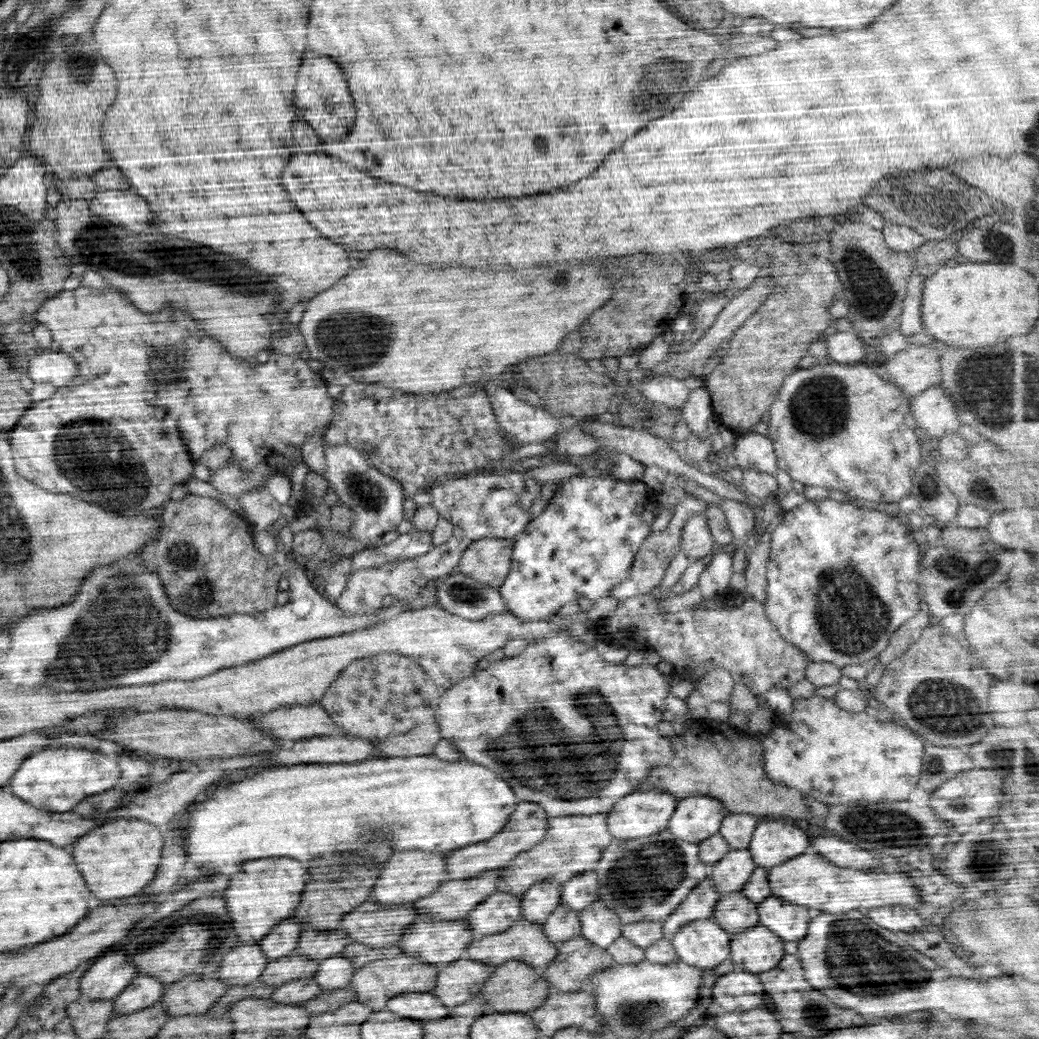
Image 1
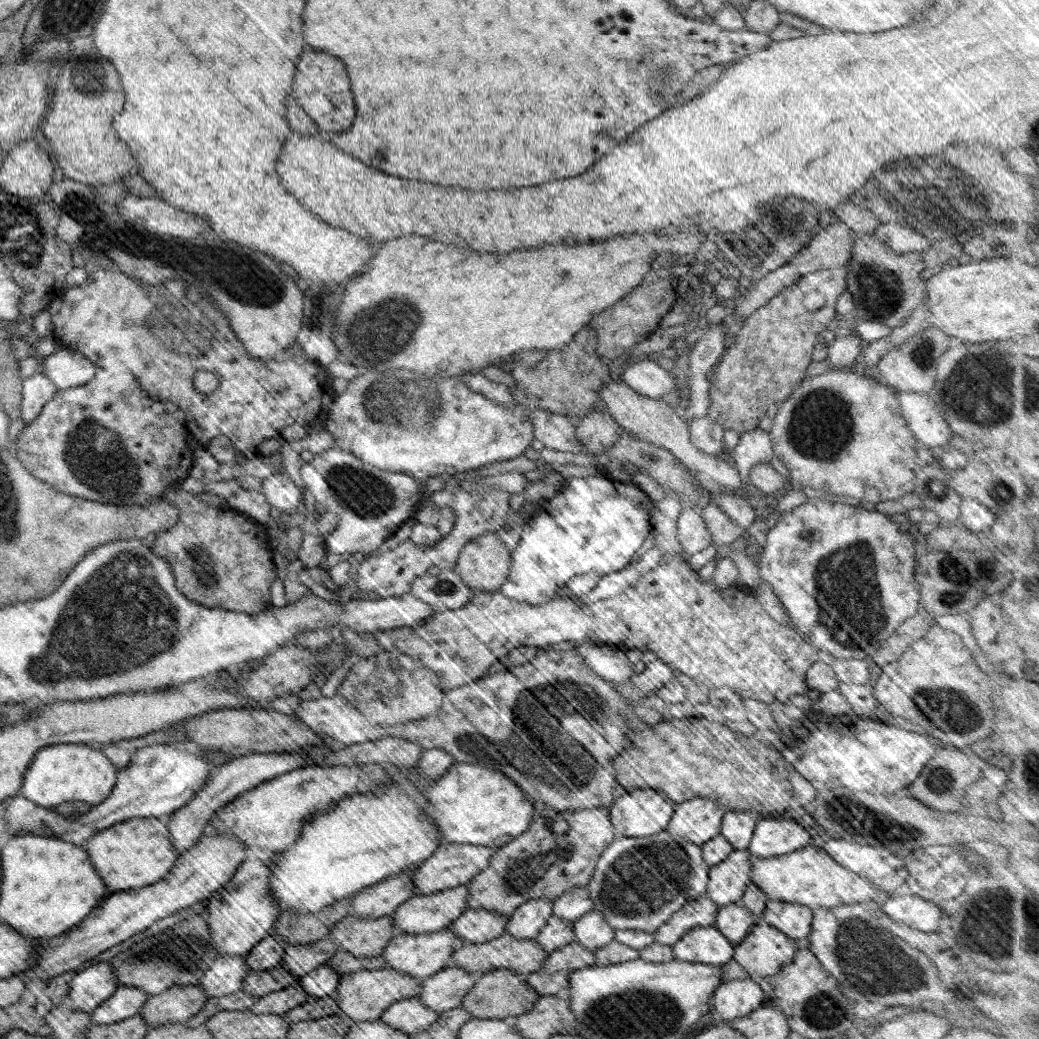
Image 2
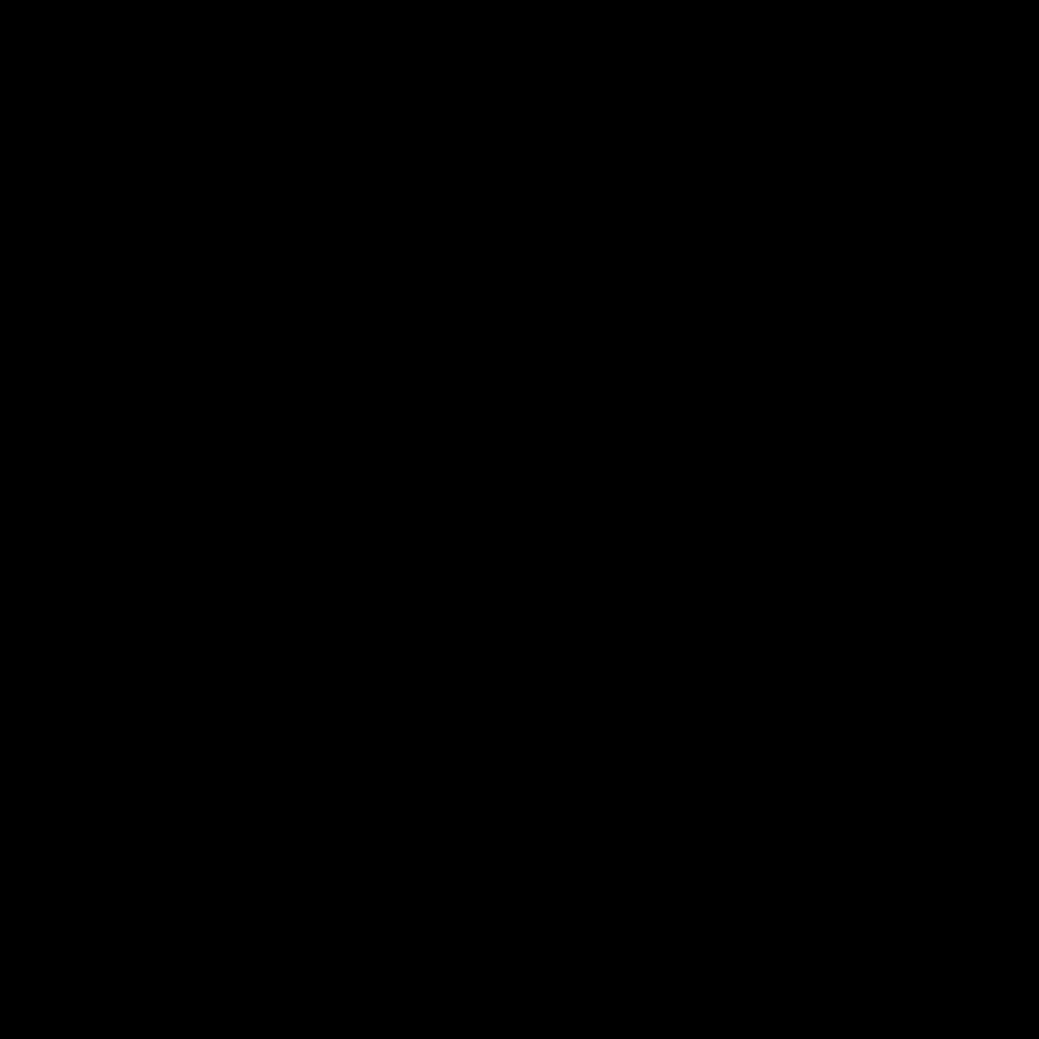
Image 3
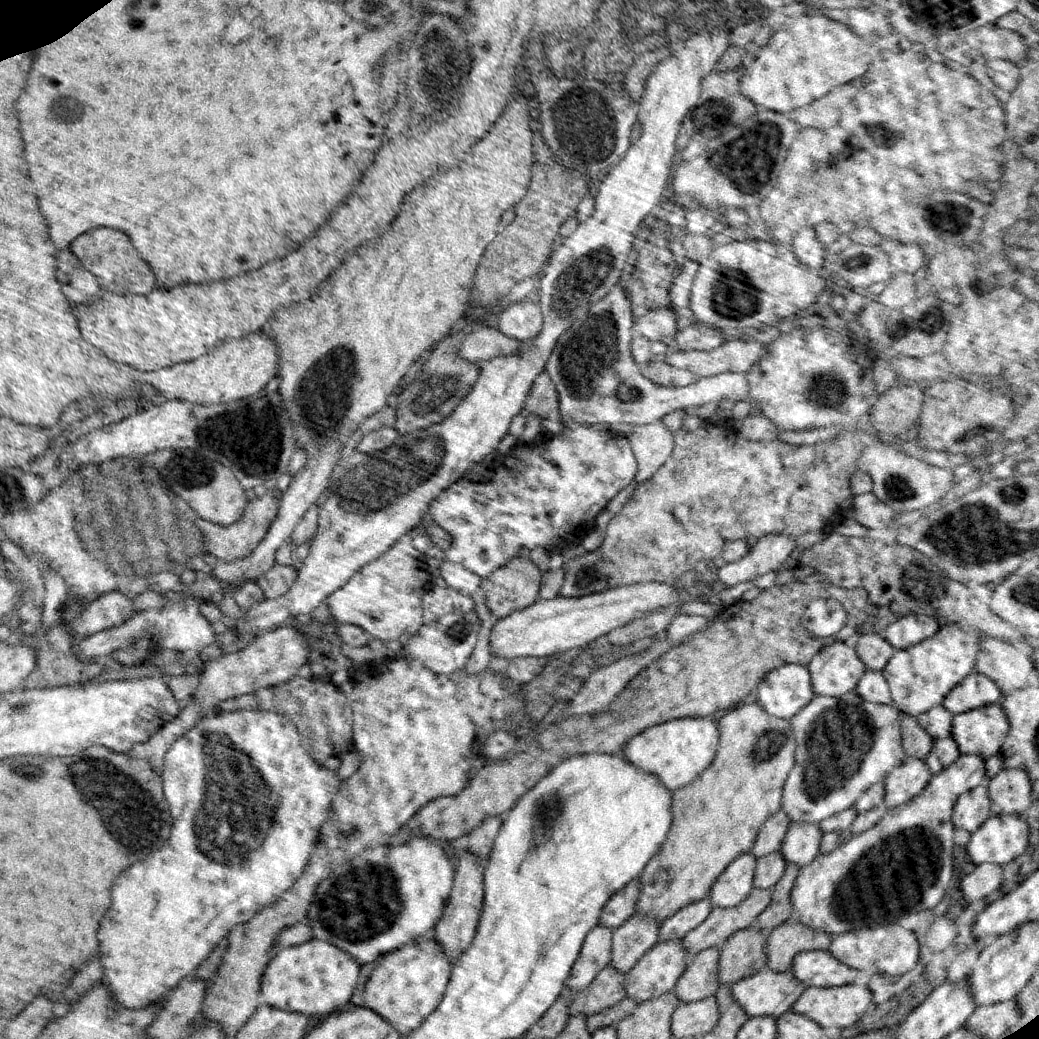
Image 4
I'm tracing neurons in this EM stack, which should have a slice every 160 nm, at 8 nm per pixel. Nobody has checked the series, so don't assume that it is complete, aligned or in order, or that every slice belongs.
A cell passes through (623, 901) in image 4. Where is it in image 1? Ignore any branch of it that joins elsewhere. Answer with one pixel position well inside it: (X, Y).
(528, 825)

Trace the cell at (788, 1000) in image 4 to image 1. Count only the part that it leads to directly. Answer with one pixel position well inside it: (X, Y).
(499, 1035)

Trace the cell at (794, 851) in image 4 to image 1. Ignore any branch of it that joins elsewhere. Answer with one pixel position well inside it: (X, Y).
(599, 923)

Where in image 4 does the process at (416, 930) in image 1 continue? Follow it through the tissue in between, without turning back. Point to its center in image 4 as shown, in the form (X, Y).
(657, 973)

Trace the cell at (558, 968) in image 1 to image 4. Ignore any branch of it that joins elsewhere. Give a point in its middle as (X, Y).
(781, 911)

